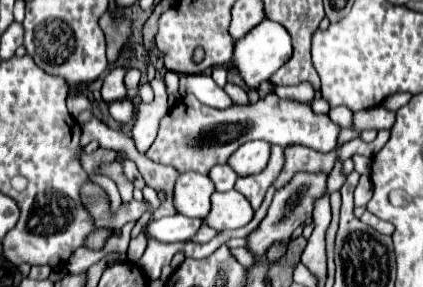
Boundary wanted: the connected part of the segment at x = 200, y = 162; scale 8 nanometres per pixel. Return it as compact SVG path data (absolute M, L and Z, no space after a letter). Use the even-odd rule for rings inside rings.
M185 94L160 121L157 136L145 156L157 164L173 166L177 172L207 174L215 164L225 164L227 156L249 140L265 140L279 146L303 144L317 152L331 152L337 136L339 126L333 124L327 114L313 114L309 104L281 100L275 94L269 94L253 106L231 106L227 110L209 108L193 94Z

